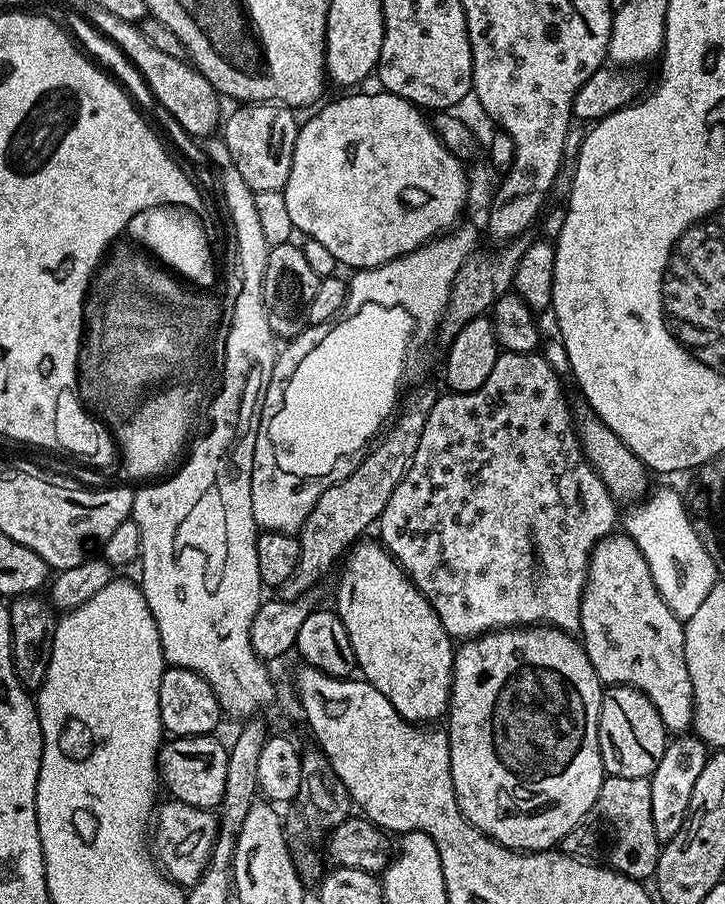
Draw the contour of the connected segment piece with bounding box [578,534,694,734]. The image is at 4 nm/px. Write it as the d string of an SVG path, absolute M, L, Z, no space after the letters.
M613 534L596 543L582 594L578 636L584 645L584 655L590 658L595 679L601 685L625 684L646 694L669 733L684 734L691 729L694 690L690 686L690 670L686 670L684 624L670 610L670 606L666 606L660 591L654 586L650 566L646 566L646 558L642 558L642 550L638 550L636 543L626 534Z

